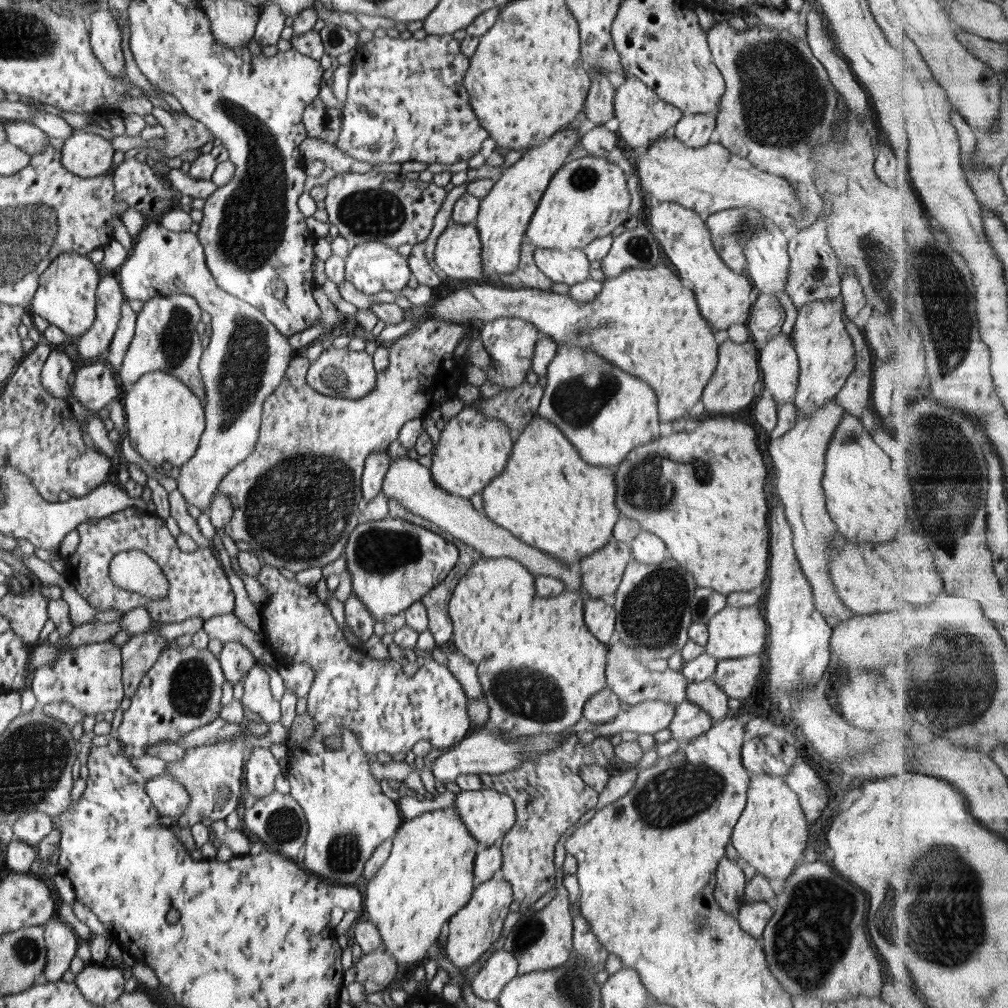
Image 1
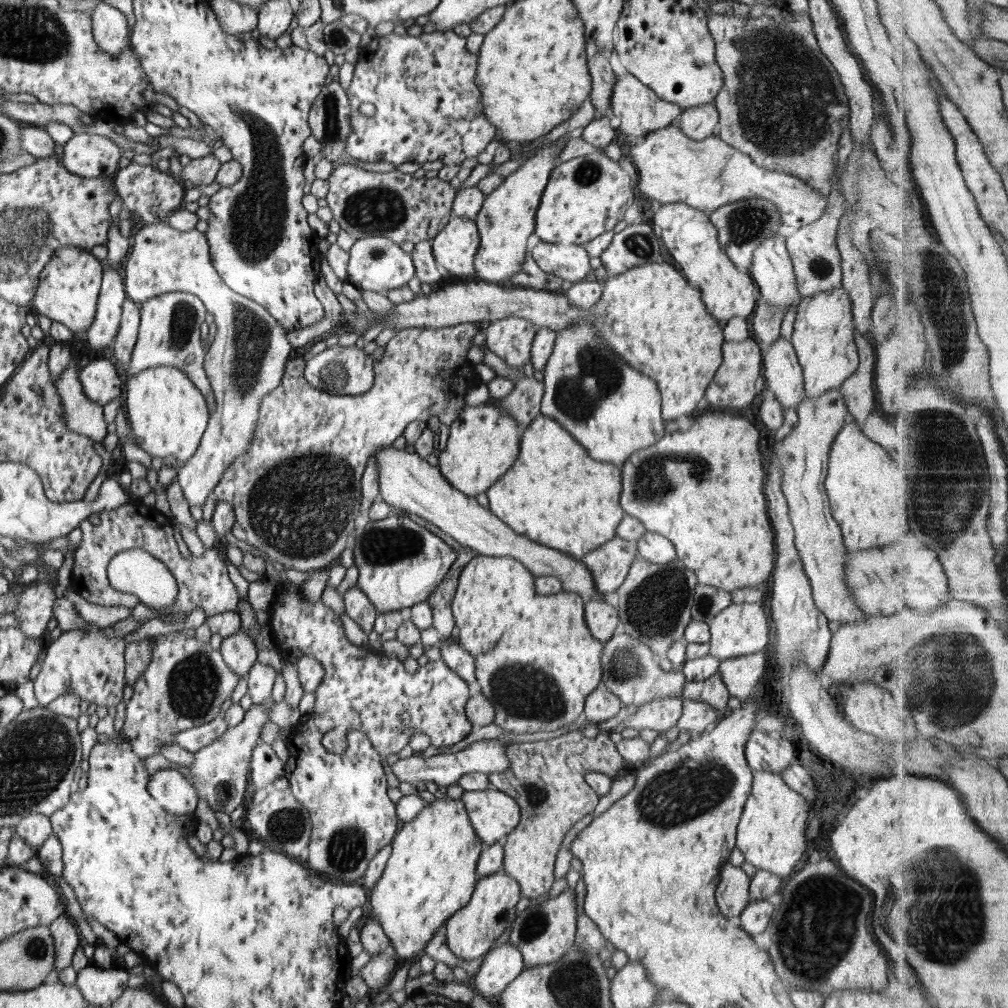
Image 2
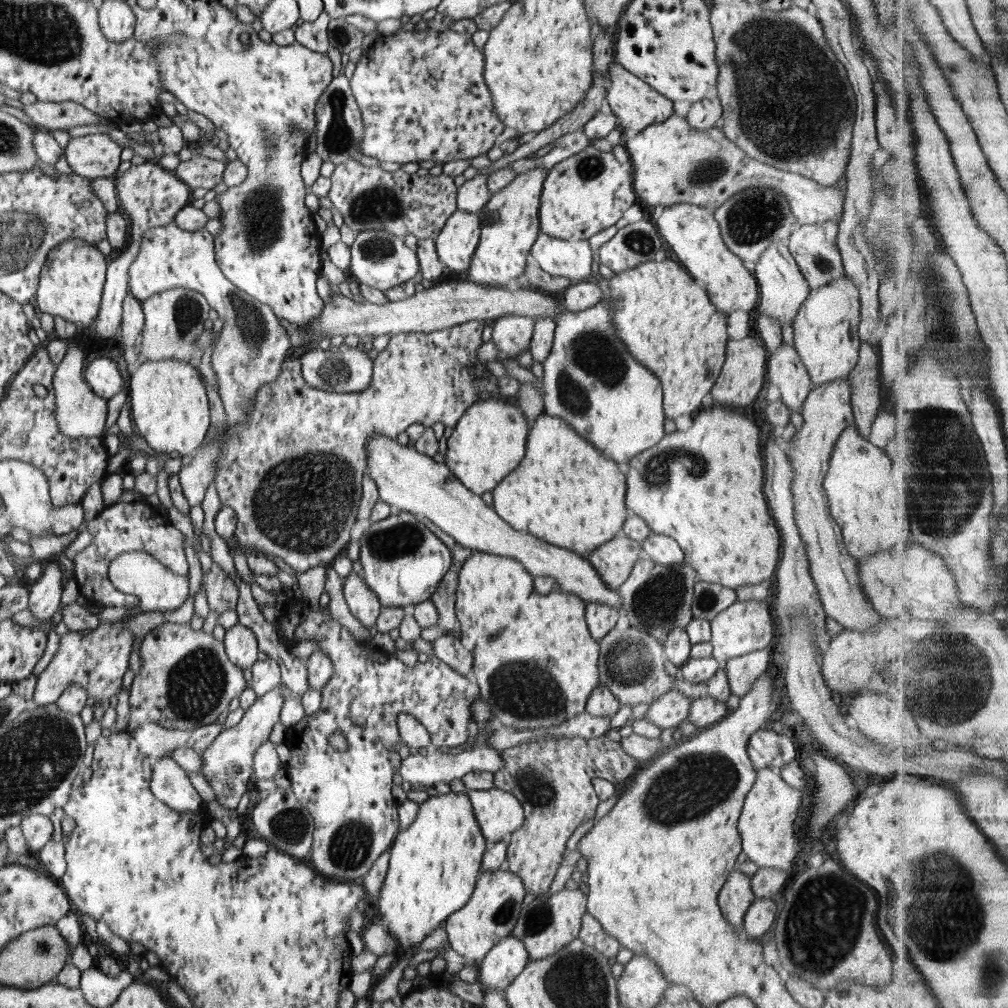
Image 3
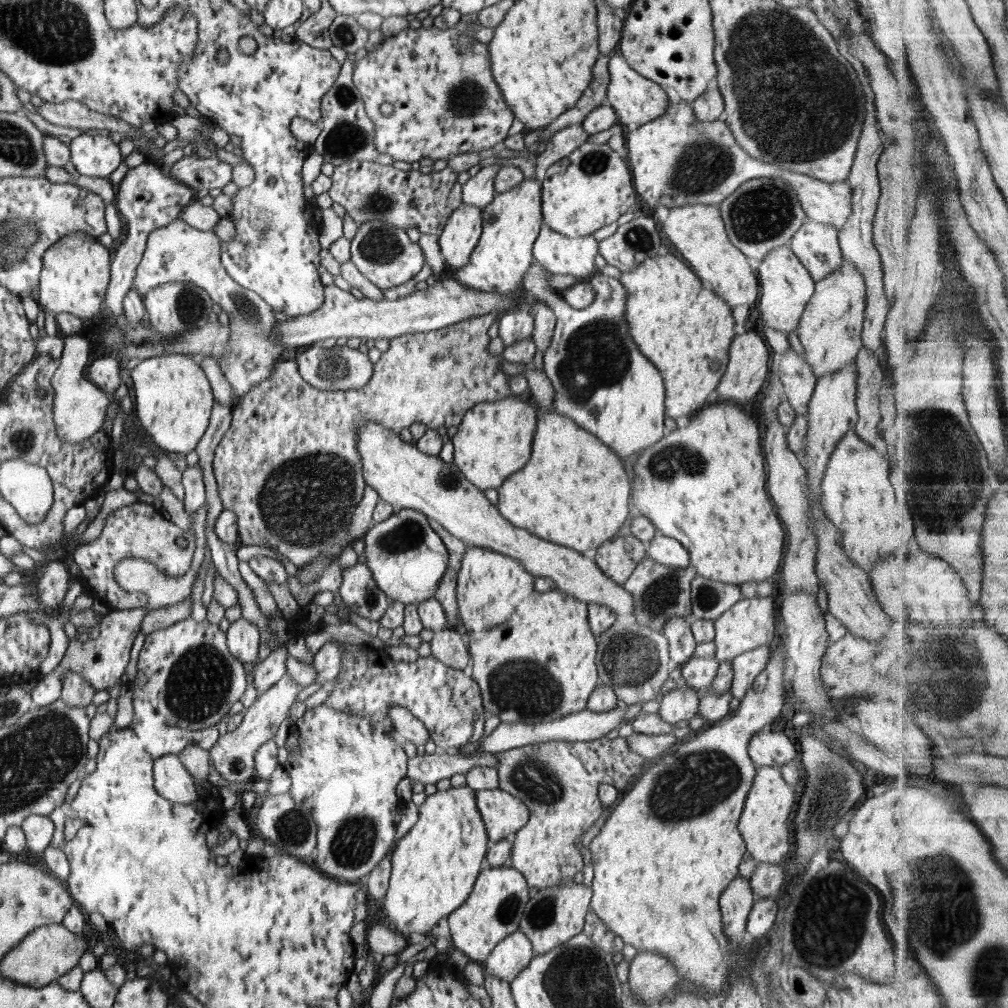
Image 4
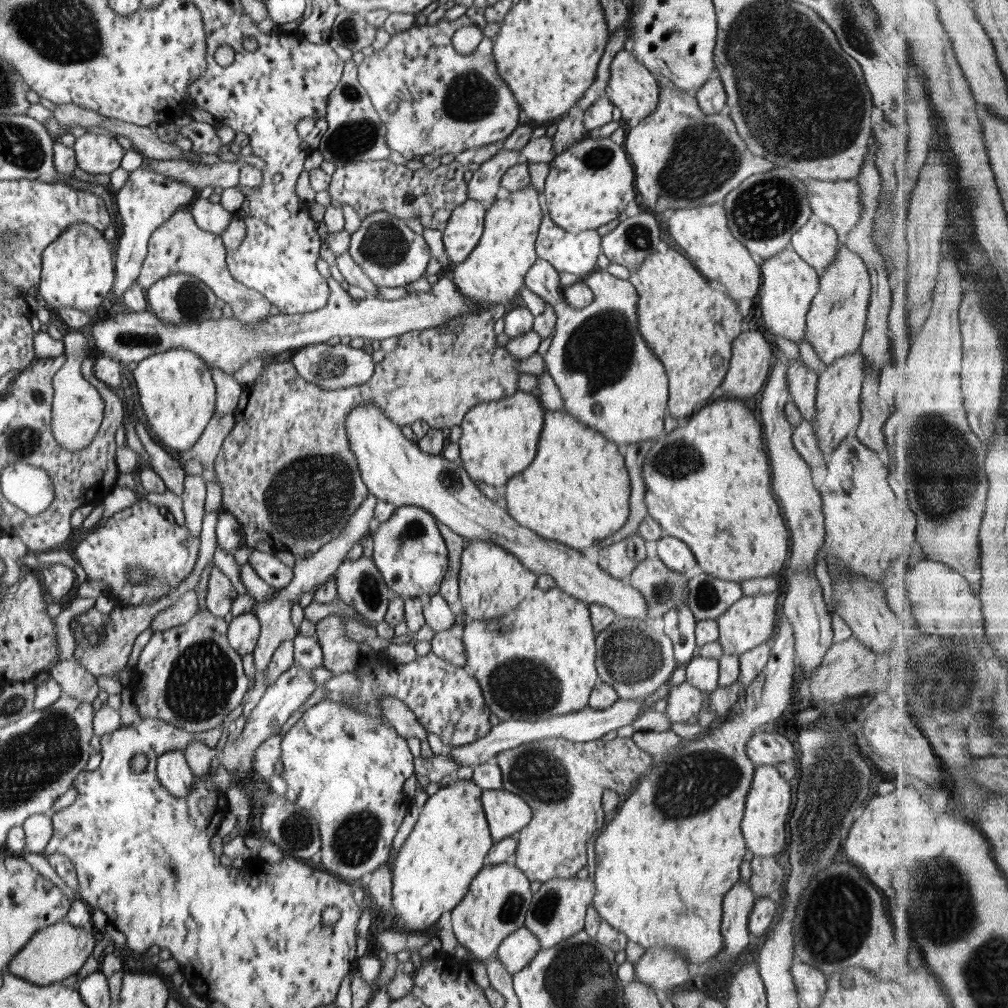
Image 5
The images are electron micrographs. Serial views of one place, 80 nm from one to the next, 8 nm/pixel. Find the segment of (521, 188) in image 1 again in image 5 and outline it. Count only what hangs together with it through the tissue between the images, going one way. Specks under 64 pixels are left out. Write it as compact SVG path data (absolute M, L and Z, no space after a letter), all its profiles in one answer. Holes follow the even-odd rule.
M532 186L510 193L506 200L496 200L486 210L482 236L468 258L454 268L454 284L477 306L497 307L500 302L512 302L525 286L528 270L537 260L535 242L543 217L538 201L539 192Z

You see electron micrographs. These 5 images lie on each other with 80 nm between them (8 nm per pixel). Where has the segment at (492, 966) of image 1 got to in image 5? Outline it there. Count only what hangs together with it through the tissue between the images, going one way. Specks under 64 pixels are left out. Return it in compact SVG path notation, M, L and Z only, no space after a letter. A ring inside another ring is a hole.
M522 925L500 943L496 956L513 976L522 970L522 967L525 967L540 949L538 937Z

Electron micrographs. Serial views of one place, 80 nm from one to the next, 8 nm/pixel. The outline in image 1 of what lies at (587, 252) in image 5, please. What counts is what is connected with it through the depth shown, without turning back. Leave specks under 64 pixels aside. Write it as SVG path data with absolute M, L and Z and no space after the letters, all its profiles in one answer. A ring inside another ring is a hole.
M535 247L533 255L538 270L554 282L562 282L562 284L568 284L571 287L590 278L590 264L583 249L568 249L566 251Z

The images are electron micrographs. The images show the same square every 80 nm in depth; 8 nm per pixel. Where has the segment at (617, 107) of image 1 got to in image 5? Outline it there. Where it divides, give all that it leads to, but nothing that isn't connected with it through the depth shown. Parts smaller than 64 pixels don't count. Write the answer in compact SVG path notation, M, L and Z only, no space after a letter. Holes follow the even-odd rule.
M626 49L616 53L614 60L610 63L609 81L606 85L606 95L613 106L620 108L622 116L634 128L642 119L649 115L658 104L661 85L654 75L637 61L637 58Z

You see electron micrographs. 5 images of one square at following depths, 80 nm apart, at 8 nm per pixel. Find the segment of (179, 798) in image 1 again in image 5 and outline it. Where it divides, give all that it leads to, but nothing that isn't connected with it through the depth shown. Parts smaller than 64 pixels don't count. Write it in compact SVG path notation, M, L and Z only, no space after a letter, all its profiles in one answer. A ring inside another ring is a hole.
M182 750L166 752L159 756L157 775L162 786L176 798L186 797L191 792L195 779Z

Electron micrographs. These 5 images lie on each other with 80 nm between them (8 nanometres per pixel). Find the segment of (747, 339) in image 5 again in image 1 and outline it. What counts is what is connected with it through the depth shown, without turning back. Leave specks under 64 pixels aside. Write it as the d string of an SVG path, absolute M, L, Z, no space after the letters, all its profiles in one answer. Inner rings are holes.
M725 340L718 347L718 366L712 378L705 386L701 401L708 412L739 412L754 400L760 387L759 353L754 344L746 341L738 344L733 340Z

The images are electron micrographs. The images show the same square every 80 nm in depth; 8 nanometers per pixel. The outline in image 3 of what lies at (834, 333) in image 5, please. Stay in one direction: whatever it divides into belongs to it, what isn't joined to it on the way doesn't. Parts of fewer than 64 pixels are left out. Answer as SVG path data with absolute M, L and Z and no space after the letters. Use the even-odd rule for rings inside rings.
M840 277L837 281L815 288L801 304L798 314L793 320L794 344L800 355L804 366L813 382L813 388L821 384L835 381L848 376L849 372L856 366L859 357L861 340L859 339L858 325L861 319L860 291L856 283L848 277Z

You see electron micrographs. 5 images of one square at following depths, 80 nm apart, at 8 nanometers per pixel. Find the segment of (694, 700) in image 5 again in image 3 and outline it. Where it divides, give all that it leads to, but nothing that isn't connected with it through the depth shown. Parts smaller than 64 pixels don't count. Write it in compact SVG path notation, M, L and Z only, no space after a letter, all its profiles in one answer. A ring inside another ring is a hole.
M670 690L652 702L643 719L648 719L662 730L672 728L688 718L692 701L684 693Z

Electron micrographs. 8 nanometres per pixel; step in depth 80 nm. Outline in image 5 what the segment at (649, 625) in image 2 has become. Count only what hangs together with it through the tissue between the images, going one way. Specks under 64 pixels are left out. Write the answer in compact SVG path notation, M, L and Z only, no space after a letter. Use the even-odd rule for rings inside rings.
M646 557L642 562L639 562L627 582L630 583L630 586L637 588L646 599L646 604L648 604L647 619L662 617L666 612L676 610L678 604L688 604L688 580L683 576L683 573L670 570L659 558L652 560L652 558Z

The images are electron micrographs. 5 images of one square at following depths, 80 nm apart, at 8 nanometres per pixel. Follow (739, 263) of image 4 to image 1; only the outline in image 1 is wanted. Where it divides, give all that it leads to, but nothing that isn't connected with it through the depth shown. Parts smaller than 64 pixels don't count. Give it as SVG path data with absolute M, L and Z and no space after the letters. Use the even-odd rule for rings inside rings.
M662 202L650 207L650 230L665 250L668 260L678 270L681 281L691 287L695 294L700 314L714 330L726 330L733 324L744 324L749 318L755 289L751 280L734 273L719 258L713 247L709 228L700 215L672 202Z

